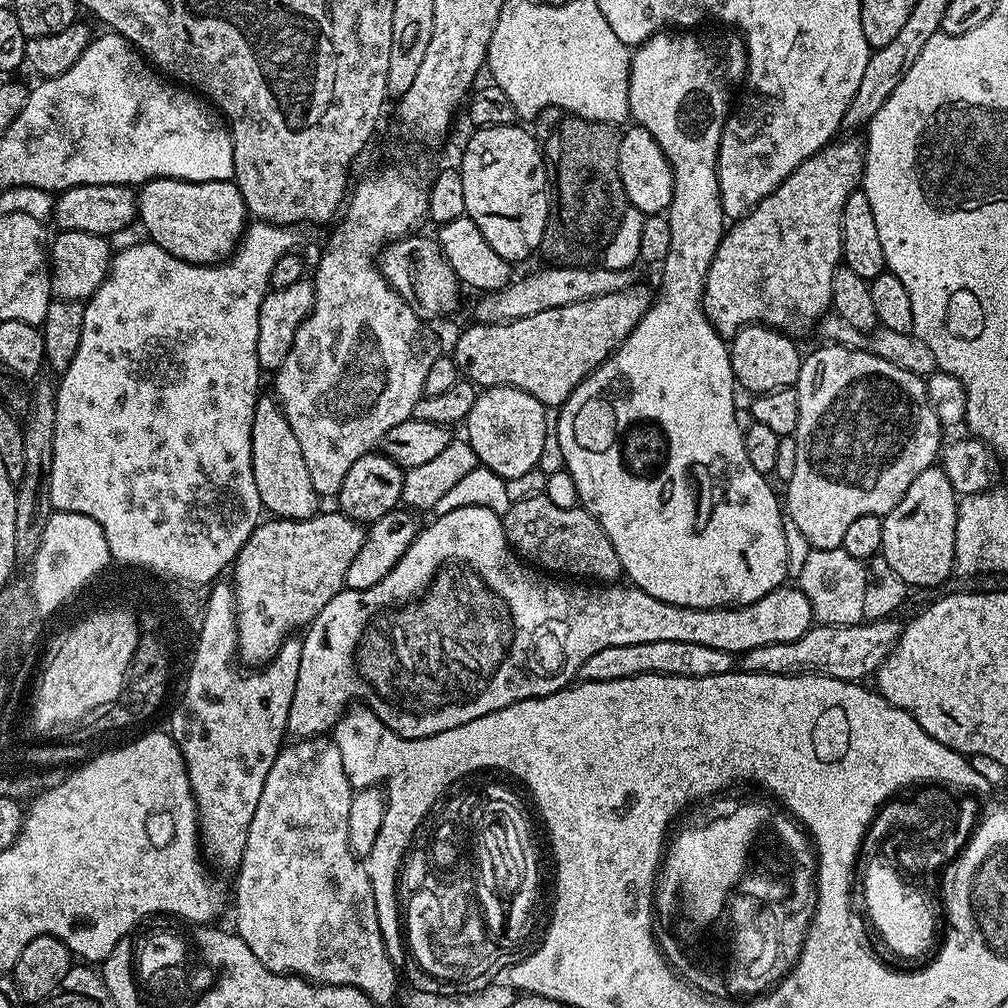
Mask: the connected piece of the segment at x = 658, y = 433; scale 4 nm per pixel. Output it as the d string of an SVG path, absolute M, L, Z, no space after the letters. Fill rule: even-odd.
M680 30L657 32L631 53L632 65L628 79L629 117L639 127L645 128L654 138L654 142L658 142L658 146L662 146L662 154L666 154L674 178L674 194L666 213L670 222L670 254L666 254L663 265L659 269L659 272L661 271L660 293L657 296L655 293L646 314L640 319L638 326L634 326L634 330L623 340L620 347L575 388L566 403L560 405L557 428L564 467L570 477L574 478L579 507L586 509L600 523L606 538L610 538L614 546L614 554L618 554L623 575L629 576L632 579L629 581L635 587L641 588L646 594L667 604L683 608L730 608L758 602L758 598L770 594L775 588L785 583L788 576L786 534L784 533L786 516L782 511L781 497L779 500L775 490L768 485L769 477L758 474L758 470L750 466L750 458L746 458L744 432L734 422L738 401L732 395L738 392L738 385L728 357L730 348L725 337L716 331L716 328L708 321L708 315L704 313L706 274L720 245L720 239L724 237L726 231L726 217L720 201L716 163L724 121L730 115L730 107L728 108L728 96L724 93L728 84L716 73L715 58L708 53L707 46L698 37L692 35L696 34L685 34Z

